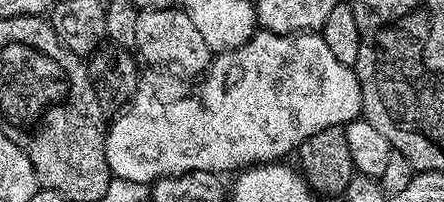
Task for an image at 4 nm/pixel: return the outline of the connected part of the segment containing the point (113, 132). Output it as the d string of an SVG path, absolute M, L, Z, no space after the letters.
M264 29L258 30L243 45L232 47L229 51L220 52L210 62L207 70L204 72L201 84L197 87L194 95L184 95L181 92L181 83L176 79L178 76L169 69L145 69L138 74L137 88L133 98L129 100L127 106L116 116L117 119L108 124L105 133L105 152L107 153L107 165L112 178L126 179L152 185L158 179L166 179L168 175L185 175L189 171L211 171L222 173L221 171L240 172L246 167L254 165L264 165L274 161L284 160L285 154L296 152L298 145L311 133L319 133L319 129L328 127L340 127L347 123L352 123L354 119L361 115L361 90L359 89L359 80L357 79L356 70L343 61L338 61L327 49L327 41L323 41L320 33L298 33L296 35L276 35Z

